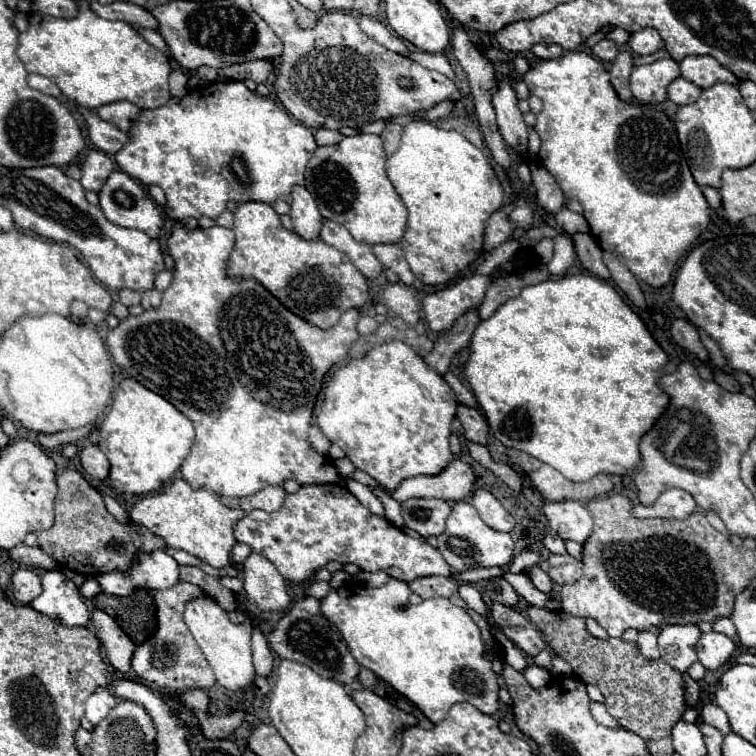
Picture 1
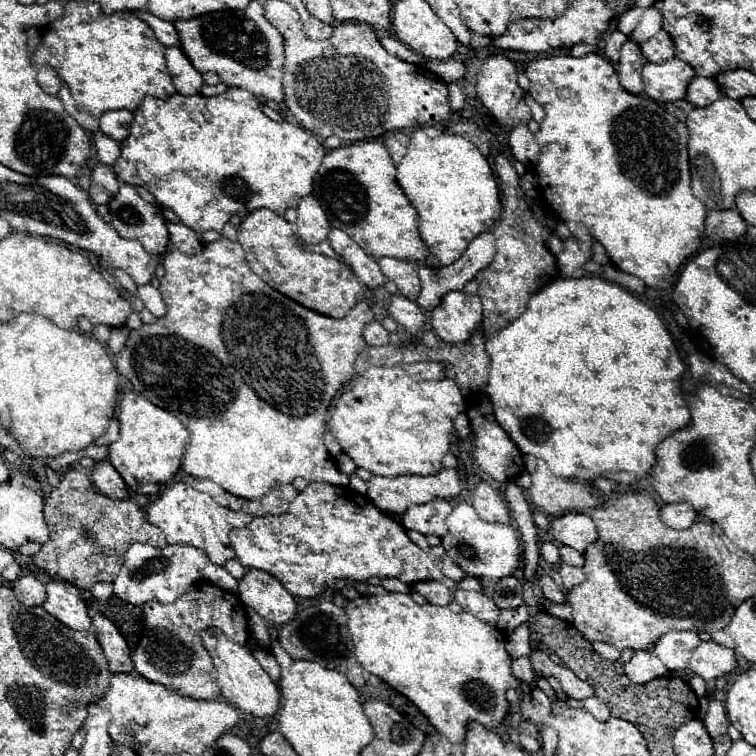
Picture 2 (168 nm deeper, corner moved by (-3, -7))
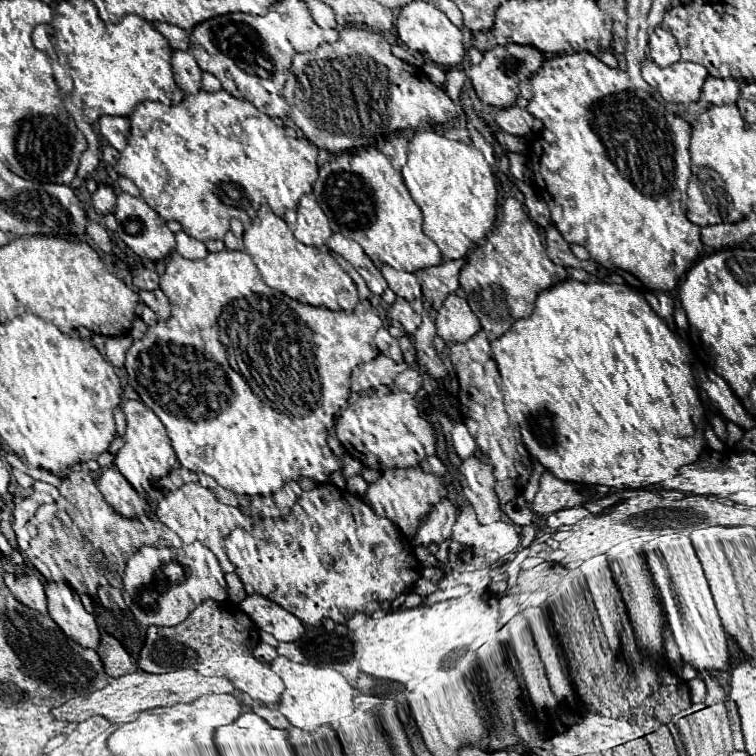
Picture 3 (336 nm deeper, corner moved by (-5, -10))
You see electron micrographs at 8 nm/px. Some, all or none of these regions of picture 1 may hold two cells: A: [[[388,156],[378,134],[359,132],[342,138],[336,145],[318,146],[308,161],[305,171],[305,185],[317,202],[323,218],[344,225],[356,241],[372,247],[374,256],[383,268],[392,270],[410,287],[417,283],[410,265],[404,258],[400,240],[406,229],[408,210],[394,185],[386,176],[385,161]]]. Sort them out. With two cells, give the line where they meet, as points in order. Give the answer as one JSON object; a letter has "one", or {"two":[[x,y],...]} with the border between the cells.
{"A":{"two":[[399,242],[378,242],[370,245]]}}

